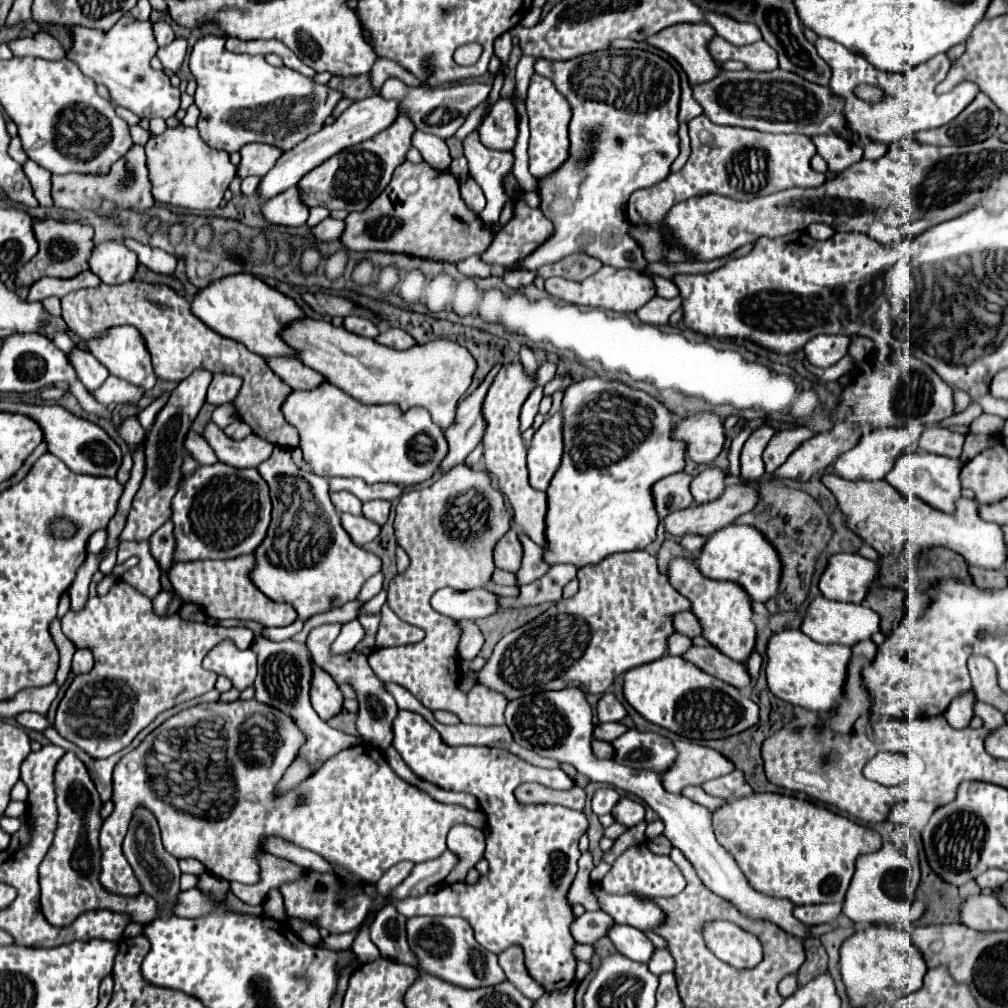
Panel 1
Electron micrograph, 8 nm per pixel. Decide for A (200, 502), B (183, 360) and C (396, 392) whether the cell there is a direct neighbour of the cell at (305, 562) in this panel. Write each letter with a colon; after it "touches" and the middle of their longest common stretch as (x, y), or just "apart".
A: touches (271, 504)
B: touches (283, 446)
C: apart

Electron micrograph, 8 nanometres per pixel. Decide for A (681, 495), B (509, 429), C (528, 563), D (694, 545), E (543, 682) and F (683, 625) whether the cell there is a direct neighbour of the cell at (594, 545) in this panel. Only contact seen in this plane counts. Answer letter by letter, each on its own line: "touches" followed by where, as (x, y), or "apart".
A: touches (652, 492)
B: touches (544, 521)
C: touches (544, 560)
D: apart
E: touches (610, 555)
F: apart

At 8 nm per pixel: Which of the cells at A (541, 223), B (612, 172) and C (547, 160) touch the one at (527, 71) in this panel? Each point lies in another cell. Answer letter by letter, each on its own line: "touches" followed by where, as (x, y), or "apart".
A: apart
B: touches (533, 66)
C: touches (528, 88)

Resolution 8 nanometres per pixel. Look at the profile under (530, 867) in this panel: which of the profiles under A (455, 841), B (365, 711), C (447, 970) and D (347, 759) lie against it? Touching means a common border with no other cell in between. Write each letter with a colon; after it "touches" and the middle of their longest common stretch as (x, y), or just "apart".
A: touches (485, 844)
B: touches (392, 726)
C: touches (466, 921)
D: touches (484, 815)

